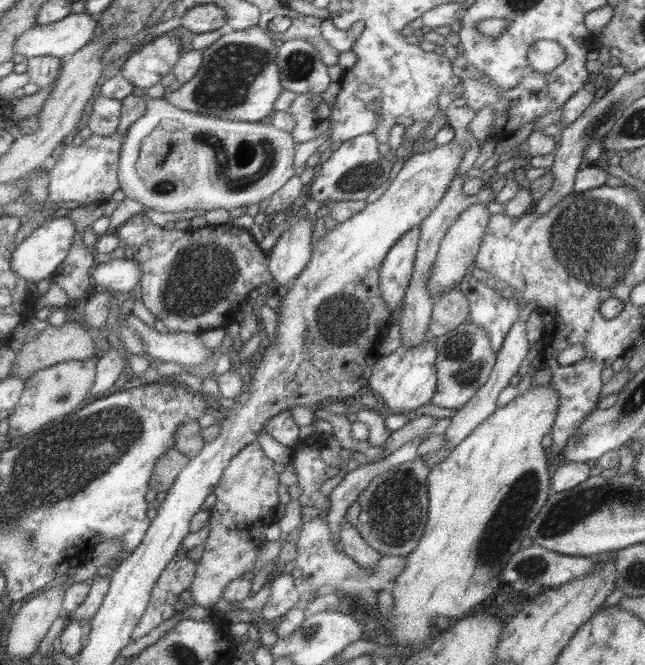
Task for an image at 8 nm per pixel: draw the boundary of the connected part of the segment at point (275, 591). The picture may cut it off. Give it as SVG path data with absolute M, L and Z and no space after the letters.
M296 572L280 574L276 576L271 583L271 595L263 608L261 616L267 621L274 621L275 618L285 615L287 611L295 607L297 593L295 588L298 583Z

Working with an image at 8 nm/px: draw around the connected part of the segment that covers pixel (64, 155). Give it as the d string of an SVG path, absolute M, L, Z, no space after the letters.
M127 96L123 98L120 109L120 120L116 132L110 136L98 136L91 134L79 146L71 145L65 141L63 151L57 155L57 161L49 171L48 201L52 204L62 202L78 202L79 205L89 205L96 201L106 202L113 192L119 189L118 184L118 160L120 146L129 126L138 120L146 110L144 99L139 96Z

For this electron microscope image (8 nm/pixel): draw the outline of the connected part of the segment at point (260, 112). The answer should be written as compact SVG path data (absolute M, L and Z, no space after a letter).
M257 28L243 32L230 32L224 30L222 36L217 38L211 46L202 51L202 64L197 73L178 90L167 94L164 99L168 104L177 106L187 112L197 112L204 116L215 116L219 119L240 122L264 122L274 112L274 103L277 96L284 90L279 83L275 58L277 55L274 41Z

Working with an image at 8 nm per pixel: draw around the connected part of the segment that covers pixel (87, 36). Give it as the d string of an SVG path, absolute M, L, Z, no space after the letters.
M69 13L54 23L33 25L25 30L12 45L12 54L21 55L25 60L35 56L53 56L59 59L66 59L80 50L92 38L95 32L95 19L85 13Z

